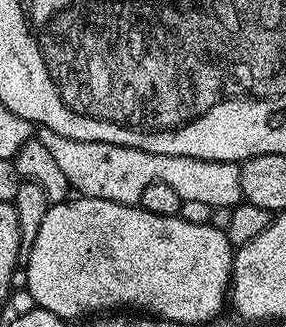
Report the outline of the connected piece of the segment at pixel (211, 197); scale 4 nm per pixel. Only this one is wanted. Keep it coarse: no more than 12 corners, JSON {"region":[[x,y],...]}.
{"region":[[40,129],[82,197],[123,205],[165,185],[228,211],[240,165],[158,155]]}

